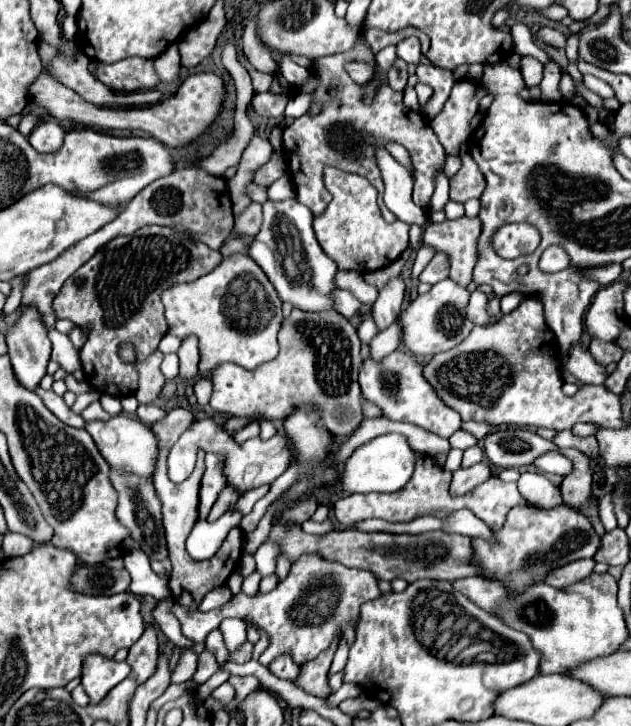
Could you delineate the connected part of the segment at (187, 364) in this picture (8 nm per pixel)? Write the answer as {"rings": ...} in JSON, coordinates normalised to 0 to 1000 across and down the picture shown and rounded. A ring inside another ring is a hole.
{"rings":[[[309,463],[303,468],[290,468],[284,479],[284,496],[287,496],[287,510],[284,510],[284,523],[287,526],[303,526],[312,521],[312,499],[315,499],[315,485],[309,474]]]}

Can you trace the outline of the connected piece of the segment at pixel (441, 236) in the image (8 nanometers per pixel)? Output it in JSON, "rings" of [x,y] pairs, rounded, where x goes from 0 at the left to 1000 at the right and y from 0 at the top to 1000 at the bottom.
{"rings":[[[724,300],[705,303],[699,309],[680,306],[670,317],[670,333],[683,336],[693,347],[705,347],[715,355],[715,383],[727,391],[743,391],[750,386],[750,369],[756,364],[756,325],[759,300]]]}

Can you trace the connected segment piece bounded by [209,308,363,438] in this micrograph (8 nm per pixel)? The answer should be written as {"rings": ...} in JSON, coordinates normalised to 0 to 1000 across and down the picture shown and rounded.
{"rings":[[[471,424],[461,430],[455,441],[448,441],[448,449],[442,455],[442,477],[445,485],[429,499],[414,501],[404,510],[388,510],[372,501],[353,501],[353,507],[344,507],[338,512],[338,545],[331,559],[341,567],[357,567],[366,573],[382,576],[420,576],[420,579],[448,579],[455,576],[464,562],[474,562],[474,556],[493,554],[506,559],[509,576],[515,587],[540,603],[556,601],[569,584],[575,581],[575,562],[572,562],[572,534],[566,526],[569,507],[575,501],[572,493],[572,471],[566,466],[566,455],[534,430],[506,430],[506,433],[487,433],[471,430]]]}

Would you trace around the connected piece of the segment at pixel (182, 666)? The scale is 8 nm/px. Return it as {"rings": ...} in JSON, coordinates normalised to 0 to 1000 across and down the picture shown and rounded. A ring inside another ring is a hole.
{"rings":[[[293,893],[287,901],[284,901],[284,912],[281,912],[281,920],[271,931],[271,939],[293,939],[293,937],[303,937],[306,934],[306,926],[312,920],[312,901],[300,893]]]}

